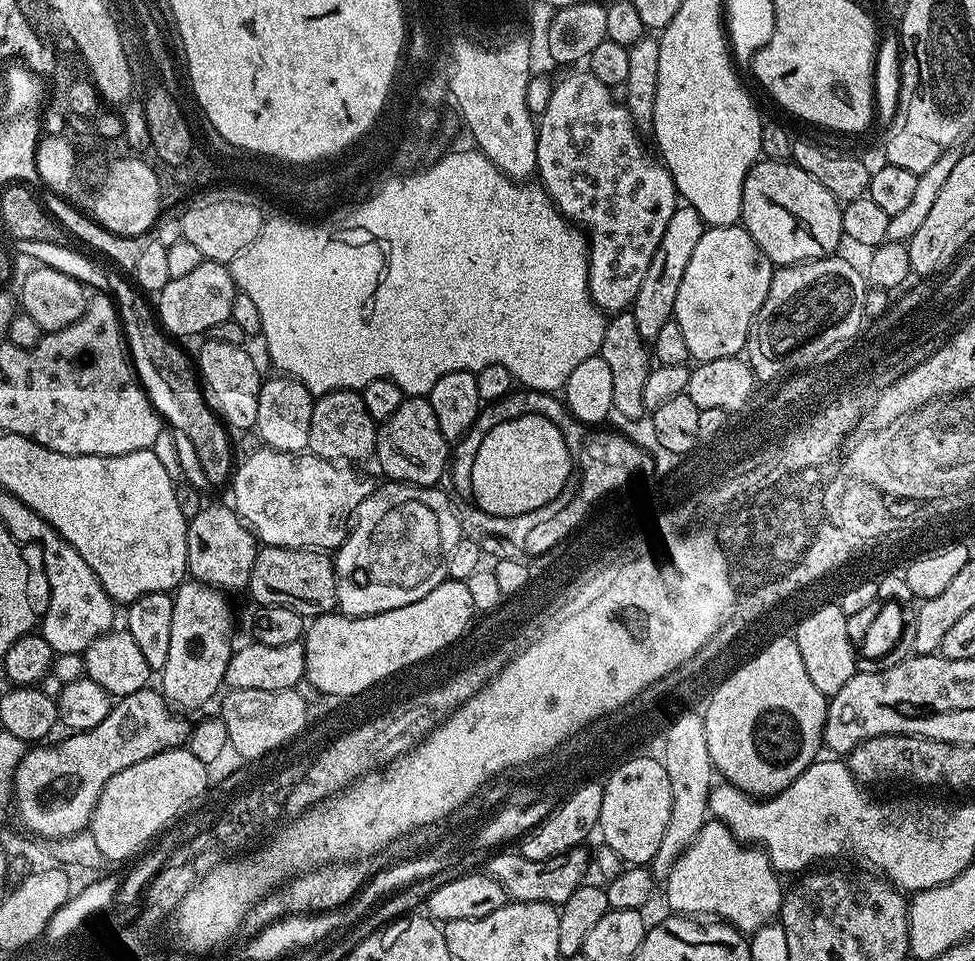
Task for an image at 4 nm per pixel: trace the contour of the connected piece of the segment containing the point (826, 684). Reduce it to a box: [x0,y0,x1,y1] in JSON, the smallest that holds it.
[794,603,858,698]

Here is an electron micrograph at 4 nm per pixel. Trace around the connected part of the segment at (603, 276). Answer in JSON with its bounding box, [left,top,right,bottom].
[536,70,678,314]

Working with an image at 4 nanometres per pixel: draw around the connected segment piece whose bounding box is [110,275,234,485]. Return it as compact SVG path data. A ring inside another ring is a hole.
M113 275L110 280L110 292L118 309L120 327L124 329L124 338L132 358L132 367L144 385L145 392L152 400L157 412L181 437L188 439L190 447L196 451L196 460L200 463L200 472L212 484L229 483L234 471L233 445L230 432L223 420L213 412L204 401L197 369L193 361L179 348L177 341L160 326L153 305L148 304L143 295L127 279Z

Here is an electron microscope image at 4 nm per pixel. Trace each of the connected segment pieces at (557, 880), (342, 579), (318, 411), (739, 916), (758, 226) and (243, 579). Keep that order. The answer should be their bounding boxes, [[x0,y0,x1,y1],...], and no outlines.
[[486,846,588,905],[334,482,462,616],[307,388,378,462],[664,819,785,934],[740,158,842,265],[186,503,258,590]]

